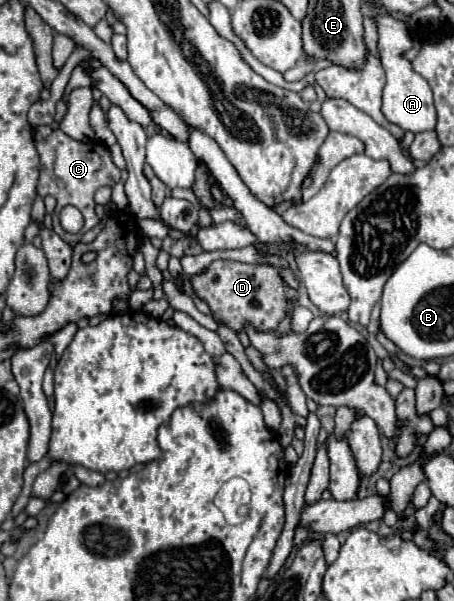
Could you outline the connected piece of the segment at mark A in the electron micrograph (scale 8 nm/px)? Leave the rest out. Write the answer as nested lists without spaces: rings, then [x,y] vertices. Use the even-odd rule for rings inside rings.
[[[375,17],[377,19],[377,27],[379,27],[379,53],[381,53],[381,63],[383,69],[387,73],[387,85],[383,89],[383,115],[387,117],[389,123],[399,125],[405,131],[411,133],[423,133],[423,131],[433,131],[437,125],[437,111],[433,105],[433,91],[429,87],[429,83],[411,69],[411,63],[407,59],[401,57],[403,51],[411,49],[413,45],[417,45],[417,35],[413,33],[413,29],[403,23],[403,21],[395,21],[391,17]]]

